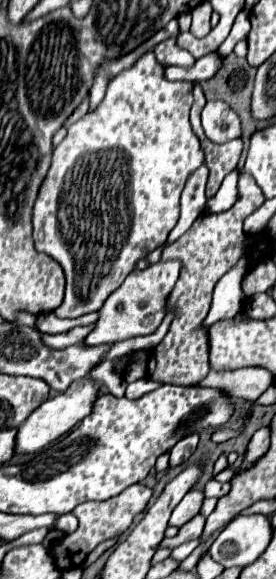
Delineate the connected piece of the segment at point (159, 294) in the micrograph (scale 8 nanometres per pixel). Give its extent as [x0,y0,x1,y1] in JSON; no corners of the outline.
[86,261,180,345]

